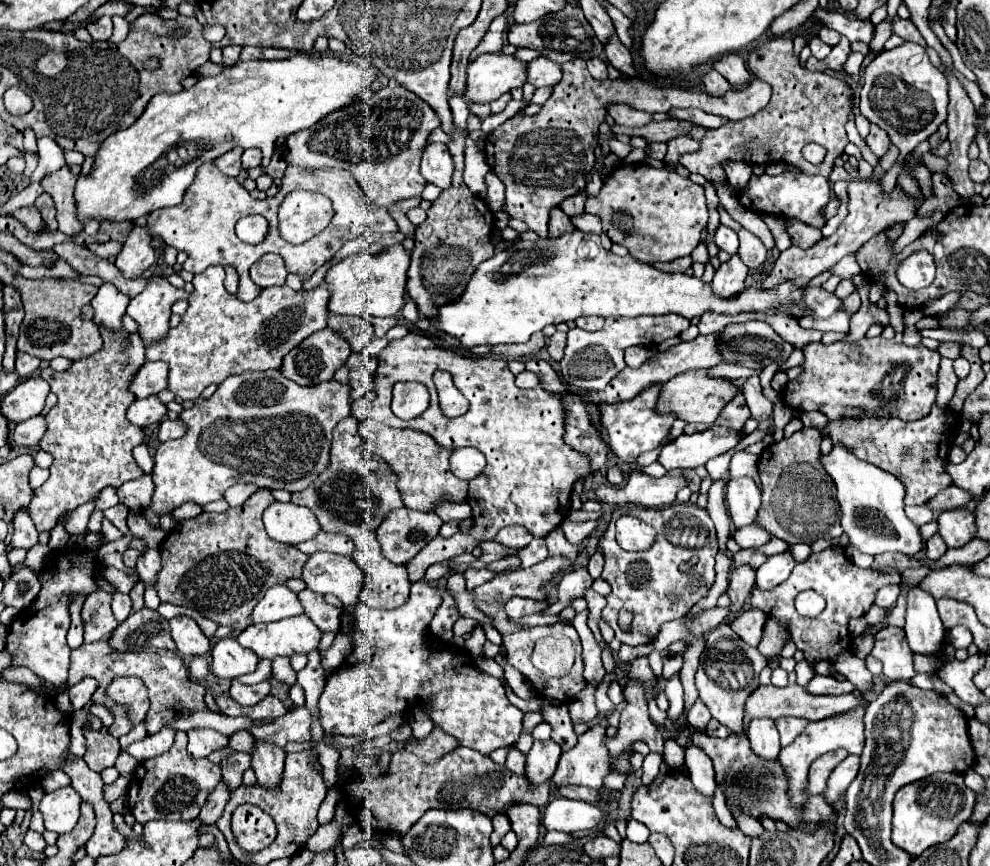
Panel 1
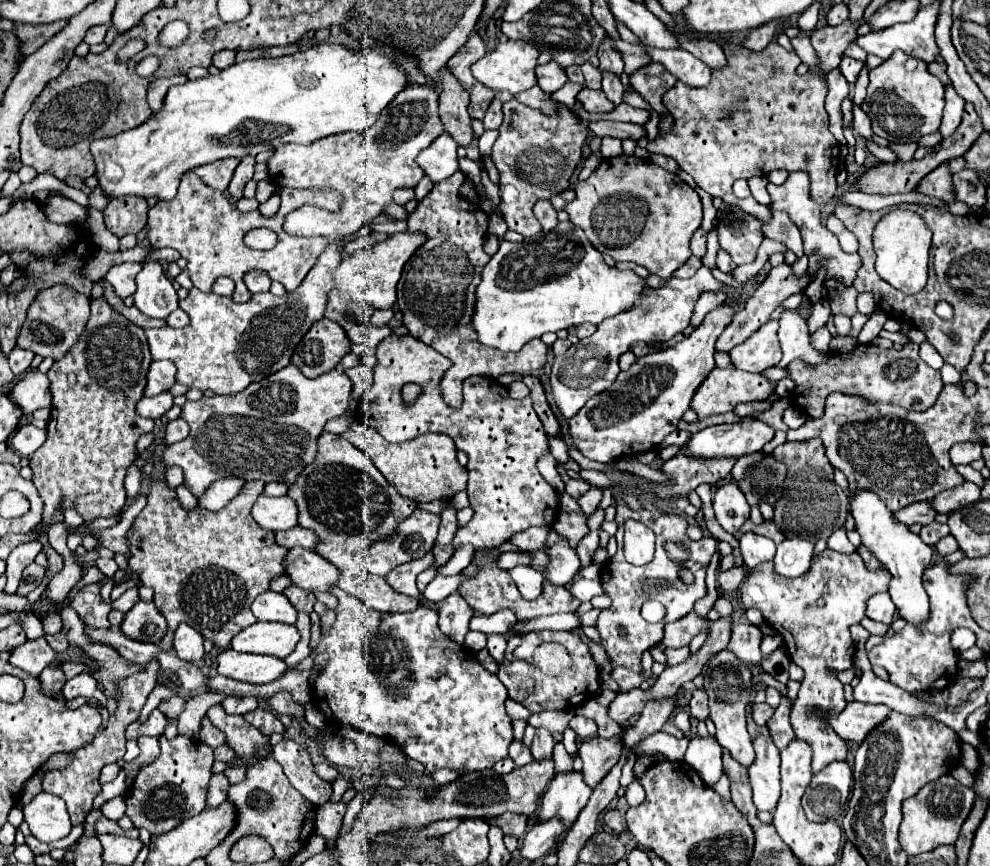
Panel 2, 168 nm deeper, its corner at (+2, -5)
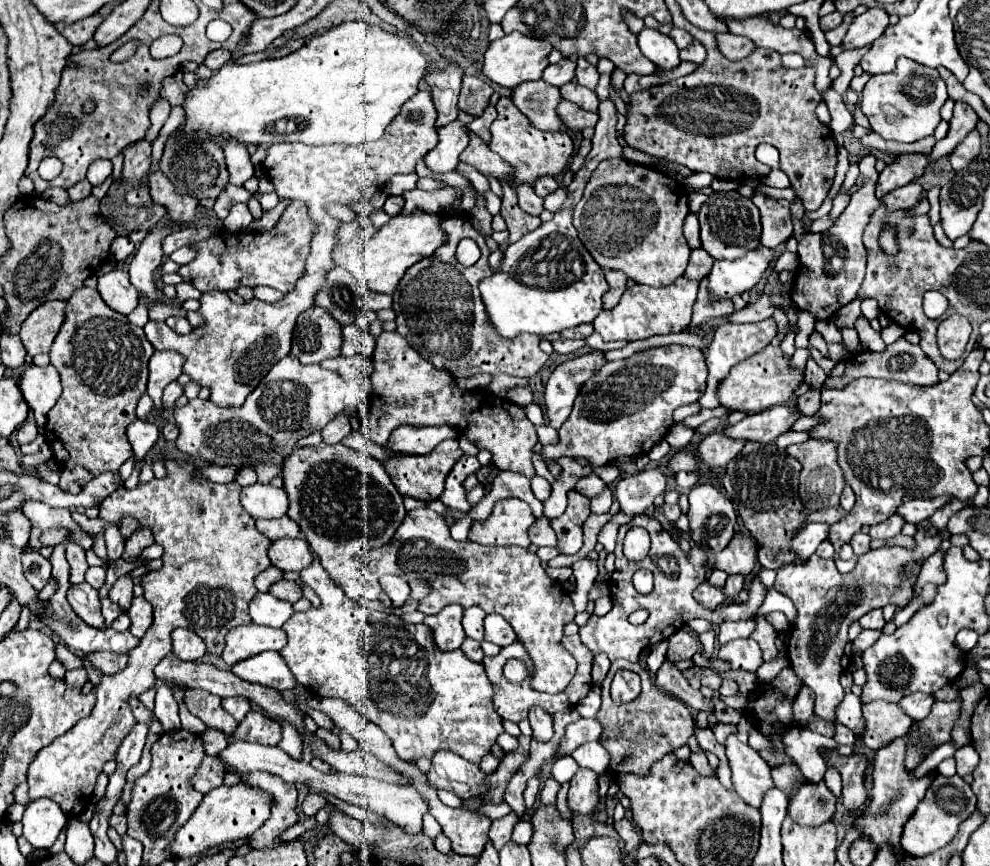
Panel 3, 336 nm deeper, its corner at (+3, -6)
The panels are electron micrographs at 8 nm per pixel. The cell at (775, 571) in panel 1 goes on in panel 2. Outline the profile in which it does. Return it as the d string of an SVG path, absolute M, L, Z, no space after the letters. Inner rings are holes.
M786 539L774 555L774 573L782 577L800 577L808 571L814 543L806 539Z

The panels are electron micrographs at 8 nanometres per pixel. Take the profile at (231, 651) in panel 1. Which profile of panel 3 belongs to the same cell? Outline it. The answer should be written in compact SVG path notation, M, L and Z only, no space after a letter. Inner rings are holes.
M263 652L257 656L251 656L249 660L243 660L241 664L235 664L231 668L239 678L255 684L263 684L269 688L275 688L279 692L293 690L299 682L289 672L289 666L281 658L279 652Z

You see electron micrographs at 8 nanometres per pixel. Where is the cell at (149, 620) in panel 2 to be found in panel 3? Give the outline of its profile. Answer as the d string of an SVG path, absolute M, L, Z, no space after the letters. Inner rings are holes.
M133 598L133 604L131 604L127 614L131 618L129 632L135 638L141 638L147 632L147 628L151 626L151 622L153 622L153 608L151 608L151 604L145 598Z

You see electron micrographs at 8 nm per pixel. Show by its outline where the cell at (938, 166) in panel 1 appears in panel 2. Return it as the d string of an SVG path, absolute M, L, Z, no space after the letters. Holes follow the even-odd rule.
M890 143L890 149L894 149L898 153L898 159L900 161L912 161L914 159L914 153L918 149L918 143Z

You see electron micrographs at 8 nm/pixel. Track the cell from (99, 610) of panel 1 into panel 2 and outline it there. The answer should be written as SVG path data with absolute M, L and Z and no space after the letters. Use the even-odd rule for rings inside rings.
M92 583L92 585L80 589L70 605L88 627L94 627L94 629L108 629L110 627L108 613L112 607L110 607L110 603L106 603L100 597L98 583Z

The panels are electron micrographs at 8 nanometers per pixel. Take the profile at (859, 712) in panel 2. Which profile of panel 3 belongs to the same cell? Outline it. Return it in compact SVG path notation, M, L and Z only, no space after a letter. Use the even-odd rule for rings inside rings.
M883 700L863 706L863 716L867 722L867 732L861 742L873 750L905 736L905 732L909 732L913 724L913 720L897 704L889 704Z

